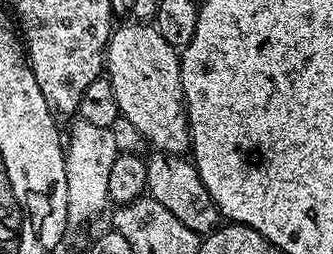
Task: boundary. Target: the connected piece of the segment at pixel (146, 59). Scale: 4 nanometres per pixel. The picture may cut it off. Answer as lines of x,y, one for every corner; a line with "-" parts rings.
129,21
125,24
126,27
118,26
110,34
109,45
105,49
107,78
111,89
115,89
120,116
135,125
153,151
185,155
191,144
178,48
167,45
167,41
159,37
157,28
148,22

